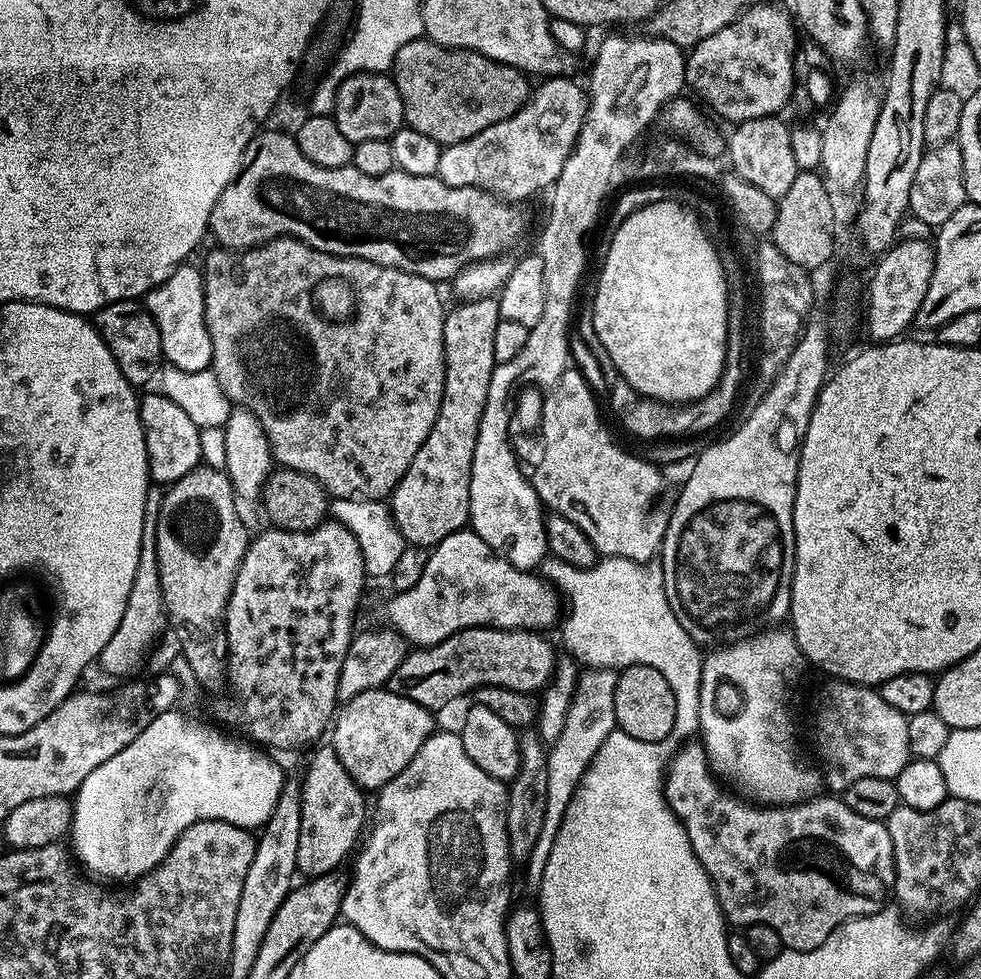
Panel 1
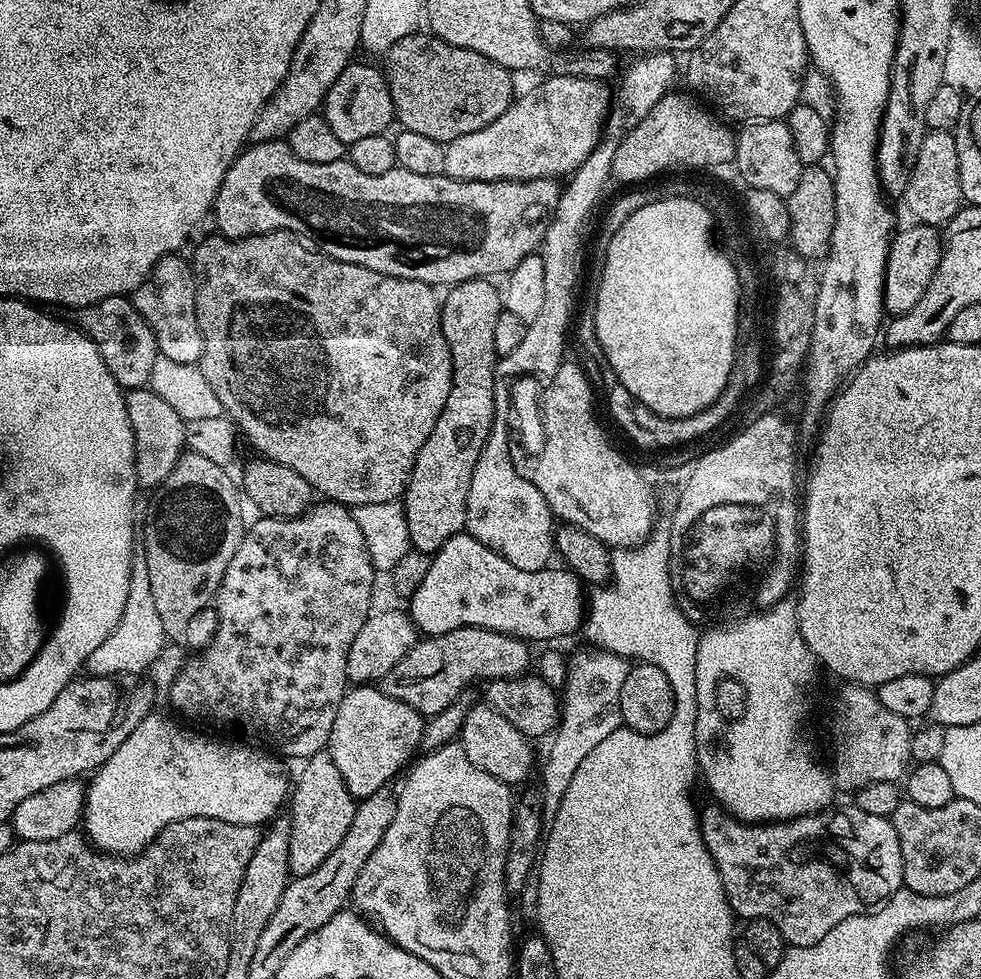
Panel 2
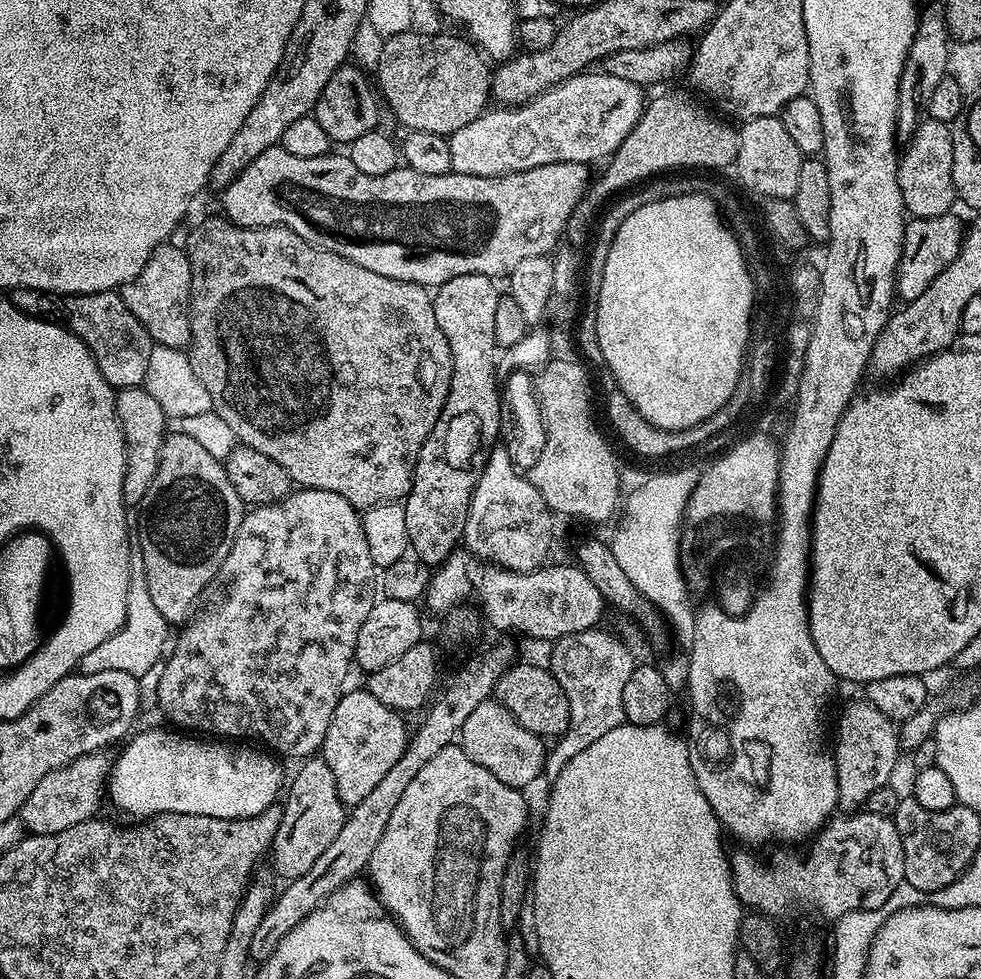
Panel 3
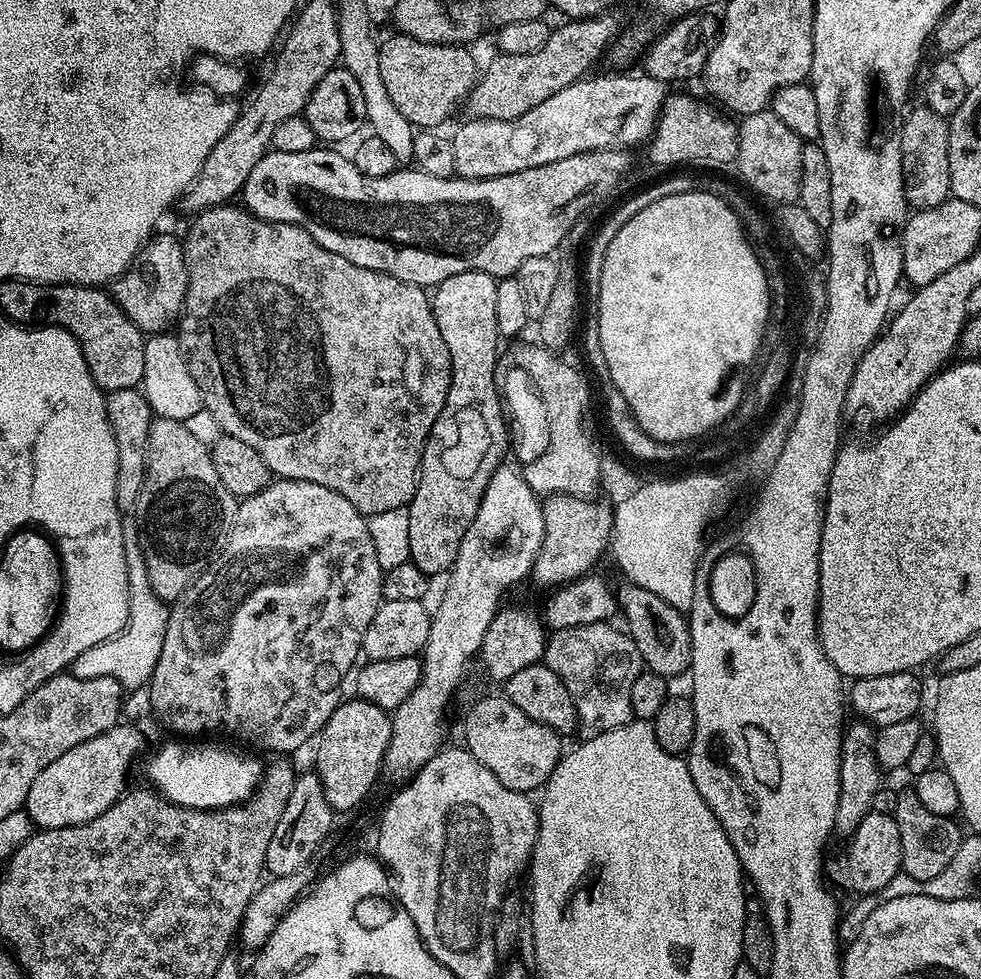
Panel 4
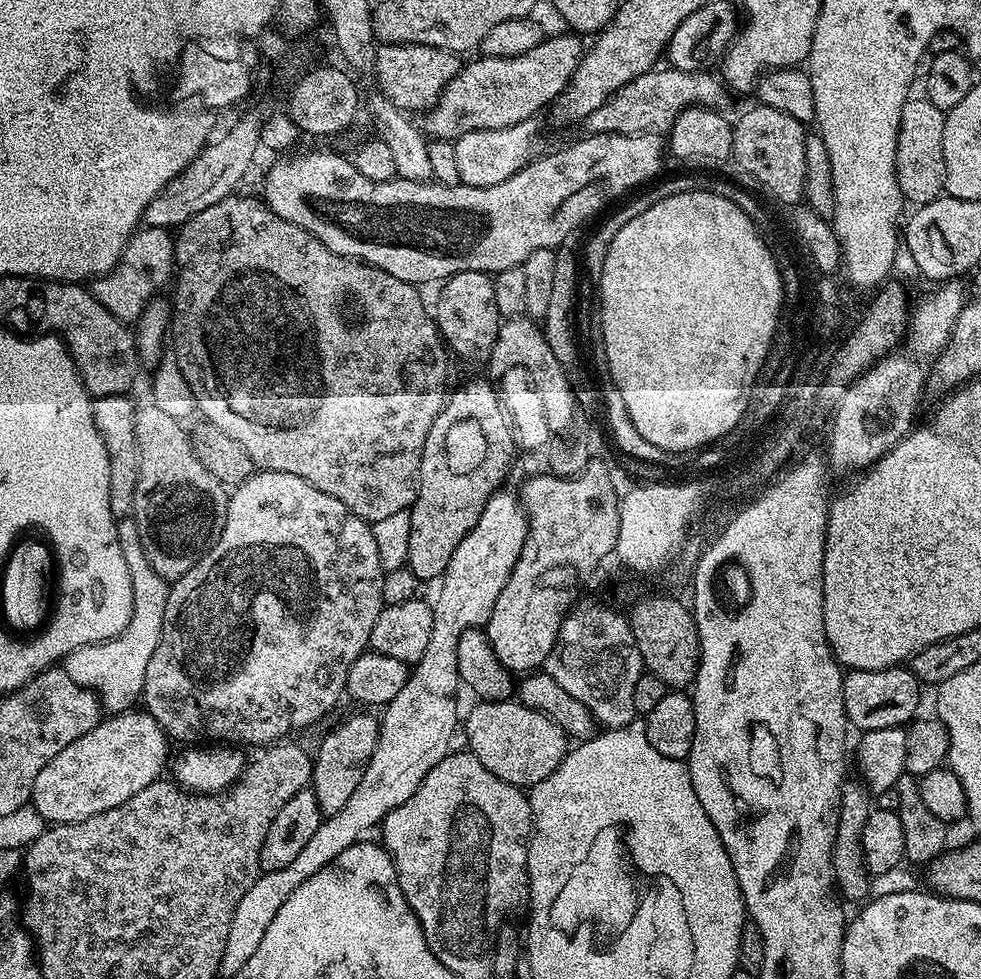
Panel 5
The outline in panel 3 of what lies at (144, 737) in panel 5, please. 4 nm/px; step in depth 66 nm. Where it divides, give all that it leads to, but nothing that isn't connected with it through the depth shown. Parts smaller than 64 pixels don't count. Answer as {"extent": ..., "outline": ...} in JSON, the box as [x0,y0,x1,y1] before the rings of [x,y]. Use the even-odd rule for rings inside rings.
{"extent":[18,751,110,835],"outline":[[[103,751],[79,756],[74,762],[46,774],[30,793],[30,798],[20,807],[18,817],[31,835],[58,834],[58,830],[70,830],[78,822],[86,822],[97,815],[100,803],[105,803],[110,779],[110,760]]]}

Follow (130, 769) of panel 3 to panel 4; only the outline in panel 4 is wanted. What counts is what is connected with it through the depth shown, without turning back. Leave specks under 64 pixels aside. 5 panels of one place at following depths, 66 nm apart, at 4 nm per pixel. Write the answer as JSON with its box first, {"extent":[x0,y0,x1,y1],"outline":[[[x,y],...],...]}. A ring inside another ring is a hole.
{"extent":[148,742,265,808],"outline":[[[216,742],[164,744],[148,760],[148,780],[164,799],[183,808],[233,808],[255,793],[265,765],[256,756],[219,748]]]}

